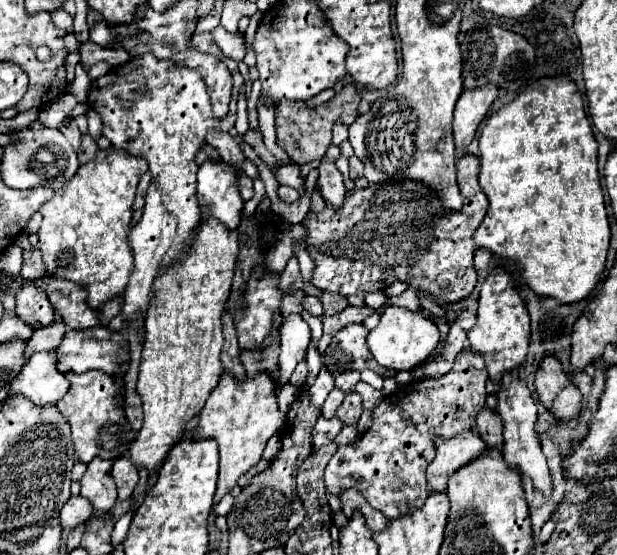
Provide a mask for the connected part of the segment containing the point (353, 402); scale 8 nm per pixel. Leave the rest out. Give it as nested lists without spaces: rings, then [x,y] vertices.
[[[350,392],[346,396],[346,400],[340,404],[336,416],[344,422],[344,424],[356,424],[358,418],[362,414],[362,398],[356,392]]]

